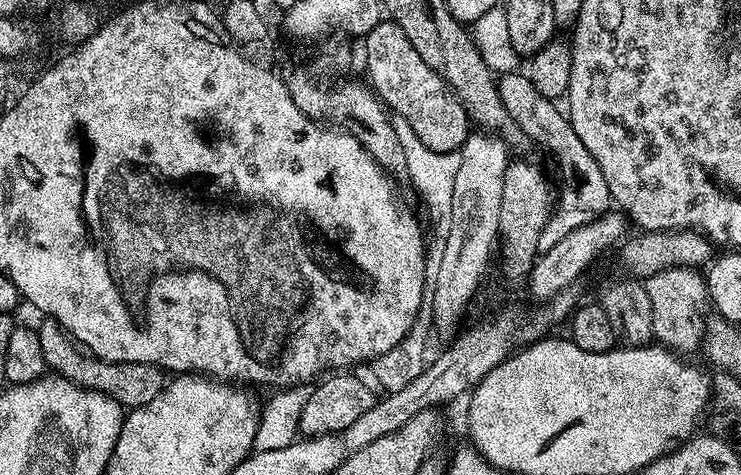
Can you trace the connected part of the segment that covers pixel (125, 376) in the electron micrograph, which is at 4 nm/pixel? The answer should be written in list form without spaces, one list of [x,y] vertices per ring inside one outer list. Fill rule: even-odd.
[[[44,318],[39,321],[39,325],[44,327],[44,336],[38,333],[38,342],[42,344],[42,354],[48,352],[47,358],[44,359],[45,365],[52,360],[47,367],[50,368],[56,364],[52,372],[54,373],[58,368],[60,370],[55,375],[61,376],[62,373],[68,372],[68,380],[78,387],[92,388],[96,392],[104,392],[108,396],[113,396],[120,405],[128,410],[146,406],[146,402],[158,398],[158,394],[164,389],[165,373],[153,364],[109,364],[106,360],[97,360],[95,356],[81,351],[71,335],[60,327],[57,320]]]

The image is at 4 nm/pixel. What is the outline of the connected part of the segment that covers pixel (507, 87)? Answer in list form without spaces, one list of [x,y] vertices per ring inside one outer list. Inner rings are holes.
[[[517,70],[501,75],[498,83],[502,106],[506,106],[506,114],[512,119],[513,125],[517,129],[520,127],[534,143],[549,148],[556,158],[557,166],[560,167],[558,199],[555,201],[552,217],[546,222],[542,235],[538,238],[538,253],[542,253],[553,249],[558,242],[562,242],[562,238],[566,238],[566,234],[570,234],[570,230],[578,230],[578,226],[594,222],[599,216],[607,214],[613,207],[614,201],[610,194],[610,186],[606,186],[606,178],[602,175],[602,169],[598,167],[598,162],[594,162],[594,154],[590,154],[590,150],[586,150],[586,146],[582,146],[582,138],[578,138],[578,134],[574,134],[574,126],[562,111],[561,105],[550,98],[542,98],[542,94],[538,94],[538,90],[534,90],[530,78],[526,78],[523,71]]]

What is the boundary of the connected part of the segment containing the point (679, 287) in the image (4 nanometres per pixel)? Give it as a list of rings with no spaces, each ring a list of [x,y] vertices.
[[[677,266],[664,268],[643,281],[646,293],[650,296],[651,313],[653,314],[652,335],[657,345],[663,346],[677,354],[692,352],[701,347],[706,328],[700,324],[700,311],[709,307],[708,281],[700,276],[695,267]]]

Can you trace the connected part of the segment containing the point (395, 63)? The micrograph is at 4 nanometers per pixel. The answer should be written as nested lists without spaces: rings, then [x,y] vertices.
[[[385,18],[363,37],[362,44],[368,51],[367,83],[389,113],[410,122],[410,130],[418,134],[422,146],[430,146],[435,152],[459,152],[470,131],[466,110],[449,90],[448,83],[422,62],[418,50],[410,46],[410,38],[406,38],[392,20]]]

